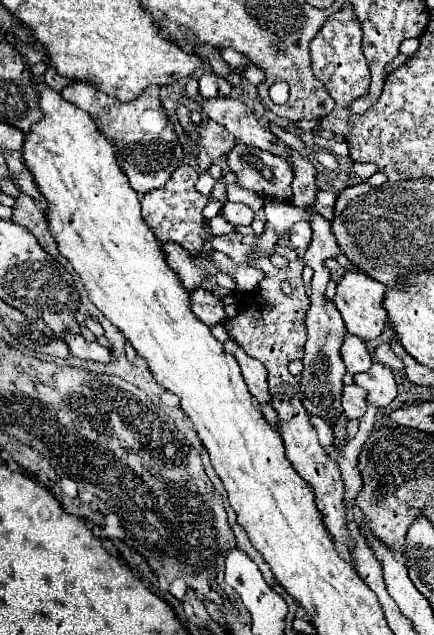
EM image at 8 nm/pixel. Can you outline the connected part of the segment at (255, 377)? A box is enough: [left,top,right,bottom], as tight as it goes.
[224,339,270,405]

